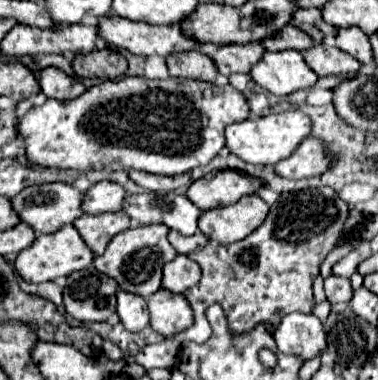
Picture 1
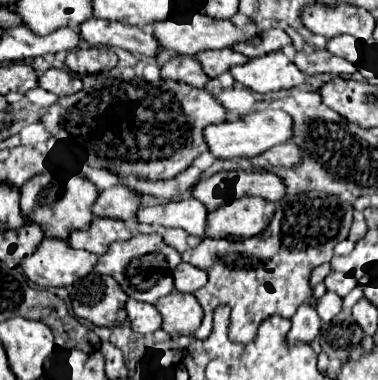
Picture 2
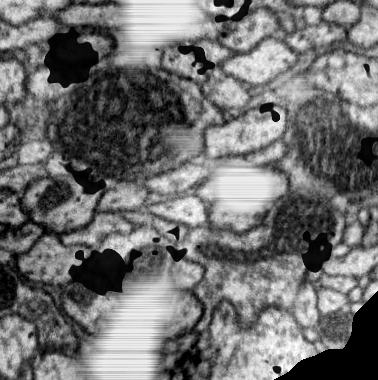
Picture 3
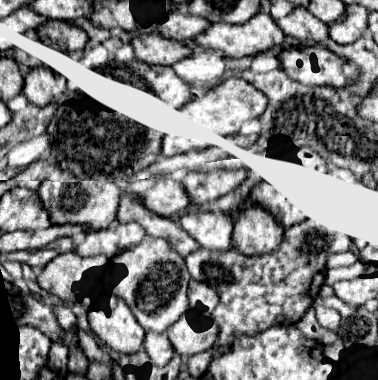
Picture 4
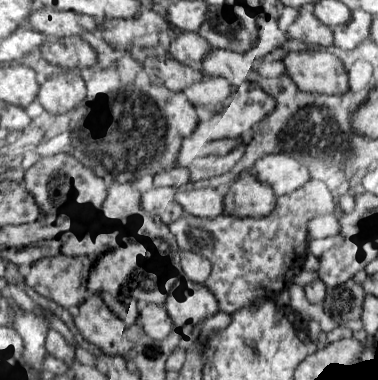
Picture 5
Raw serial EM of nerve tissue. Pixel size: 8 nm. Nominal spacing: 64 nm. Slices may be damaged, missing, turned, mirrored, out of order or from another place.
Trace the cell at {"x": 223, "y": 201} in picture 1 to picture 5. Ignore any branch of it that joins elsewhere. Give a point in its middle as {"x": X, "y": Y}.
{"x": 284, "y": 176}

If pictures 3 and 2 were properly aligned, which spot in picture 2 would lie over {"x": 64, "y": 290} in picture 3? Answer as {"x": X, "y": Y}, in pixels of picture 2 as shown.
{"x": 73, "y": 292}

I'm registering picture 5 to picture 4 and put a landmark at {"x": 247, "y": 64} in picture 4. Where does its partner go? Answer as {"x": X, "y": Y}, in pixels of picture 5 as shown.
{"x": 261, "y": 70}

